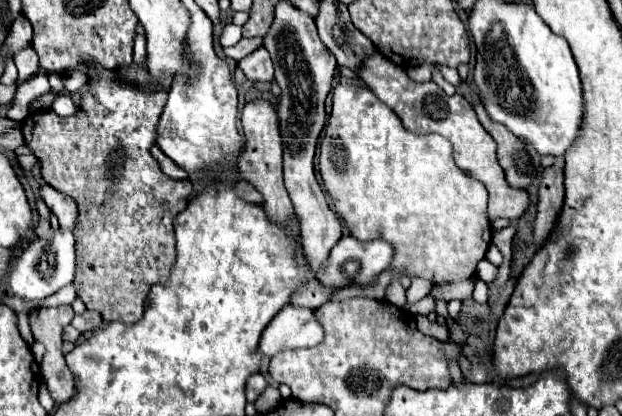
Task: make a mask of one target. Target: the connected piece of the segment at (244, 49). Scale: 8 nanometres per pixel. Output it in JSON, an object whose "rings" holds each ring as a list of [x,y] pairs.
{"rings":[[[242,38],[236,46],[224,48],[224,54],[226,54],[228,58],[234,58],[234,60],[238,62],[238,60],[246,58],[250,52],[258,50],[260,46],[262,46],[262,38]]]}

